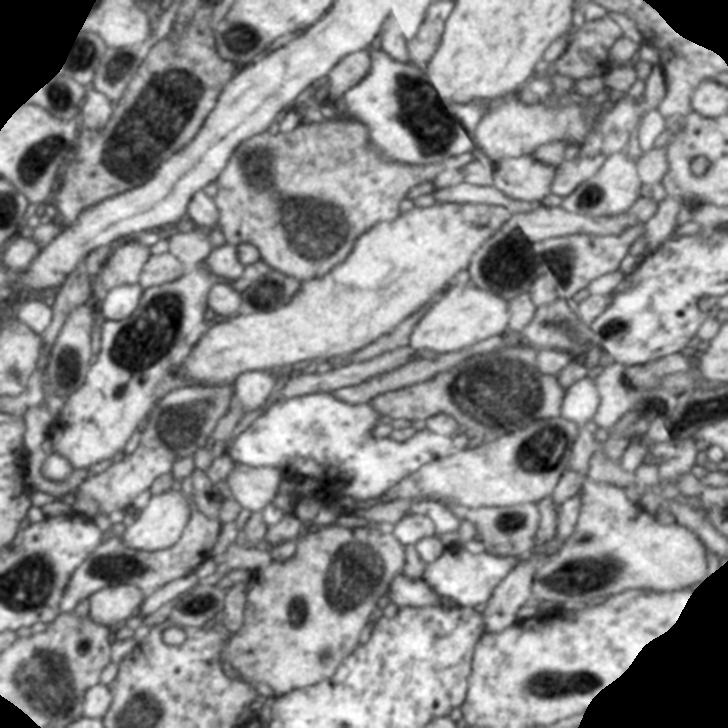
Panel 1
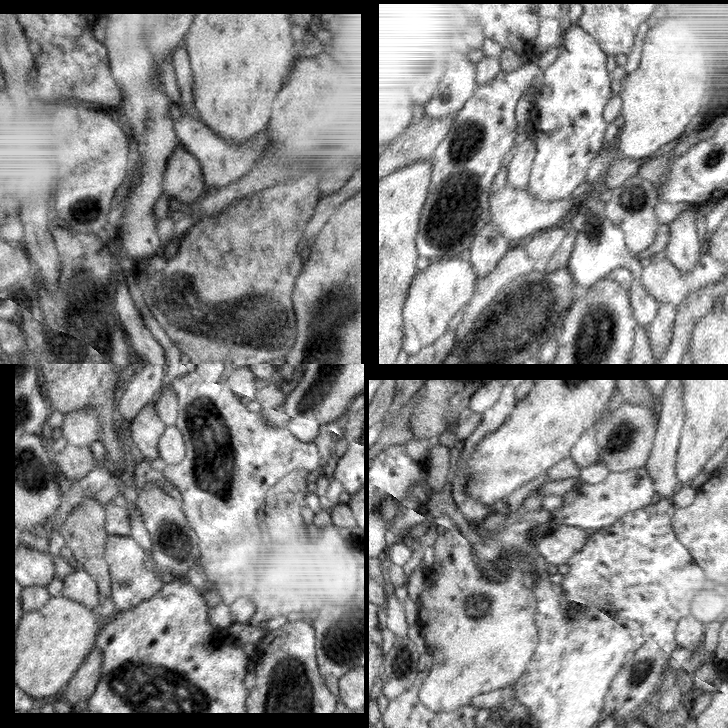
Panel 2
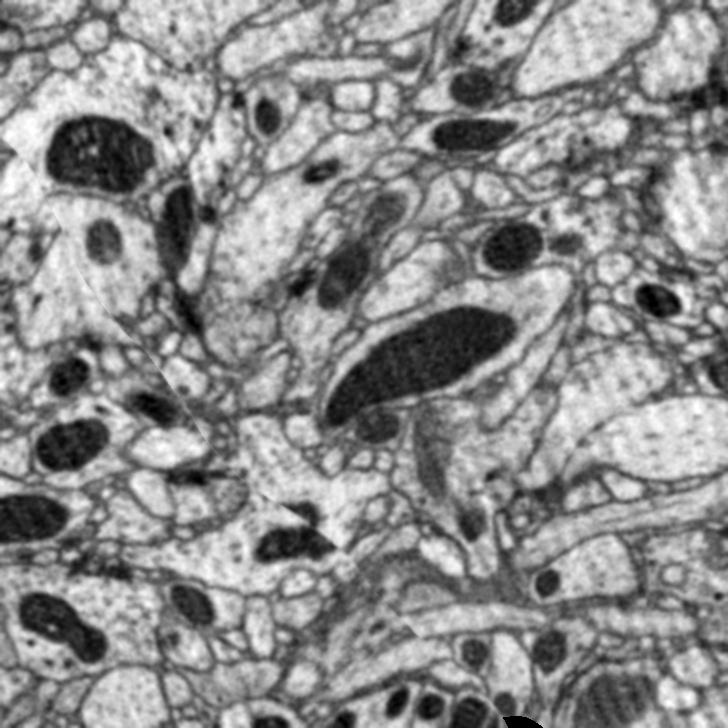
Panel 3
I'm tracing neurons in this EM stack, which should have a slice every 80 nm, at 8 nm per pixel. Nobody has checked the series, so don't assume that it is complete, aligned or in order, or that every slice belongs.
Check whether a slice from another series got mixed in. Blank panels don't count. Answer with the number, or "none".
none

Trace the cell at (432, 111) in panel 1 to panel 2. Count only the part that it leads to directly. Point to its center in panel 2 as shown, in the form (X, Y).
(221, 162)

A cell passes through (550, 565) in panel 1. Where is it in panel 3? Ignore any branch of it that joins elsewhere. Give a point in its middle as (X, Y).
(307, 34)

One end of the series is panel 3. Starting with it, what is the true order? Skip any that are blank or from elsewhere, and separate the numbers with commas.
3, 2, 1

